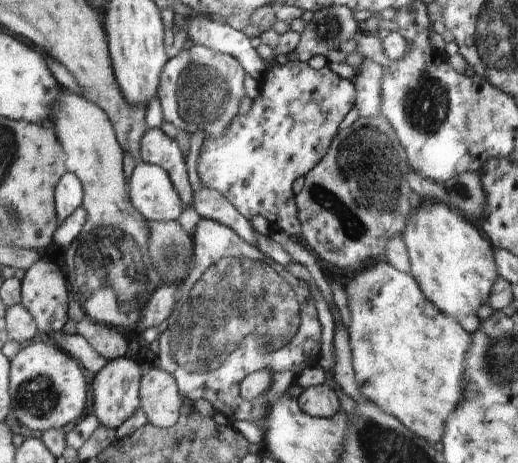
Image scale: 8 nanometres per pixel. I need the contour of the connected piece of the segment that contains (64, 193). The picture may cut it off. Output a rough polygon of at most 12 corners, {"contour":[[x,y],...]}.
{"contour":[[74,172],[54,188],[57,221],[82,205],[84,188]]}

